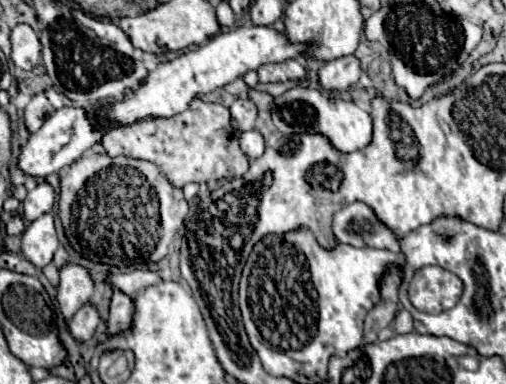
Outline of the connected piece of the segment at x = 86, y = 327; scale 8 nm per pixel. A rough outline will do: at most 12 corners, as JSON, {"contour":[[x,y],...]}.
{"contour":[[85,303],[69,321],[77,341],[93,337],[101,317]]}

